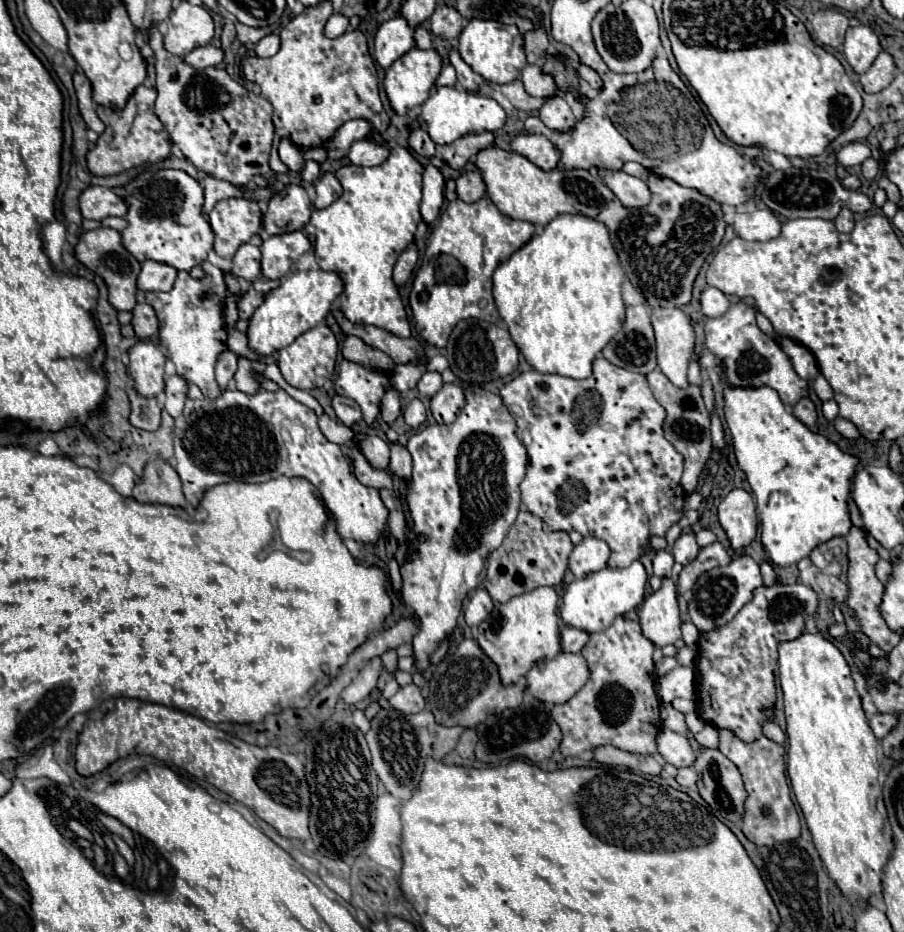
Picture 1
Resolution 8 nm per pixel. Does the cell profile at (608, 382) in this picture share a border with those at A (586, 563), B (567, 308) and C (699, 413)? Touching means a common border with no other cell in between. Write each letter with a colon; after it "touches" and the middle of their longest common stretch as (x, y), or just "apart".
A: touches (605, 542)
B: touches (568, 376)
C: touches (665, 437)

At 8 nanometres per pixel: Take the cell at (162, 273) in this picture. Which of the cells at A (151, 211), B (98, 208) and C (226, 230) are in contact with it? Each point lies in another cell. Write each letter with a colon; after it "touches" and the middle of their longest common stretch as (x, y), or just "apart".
A: touches (162, 262)
B: apart
C: apart

